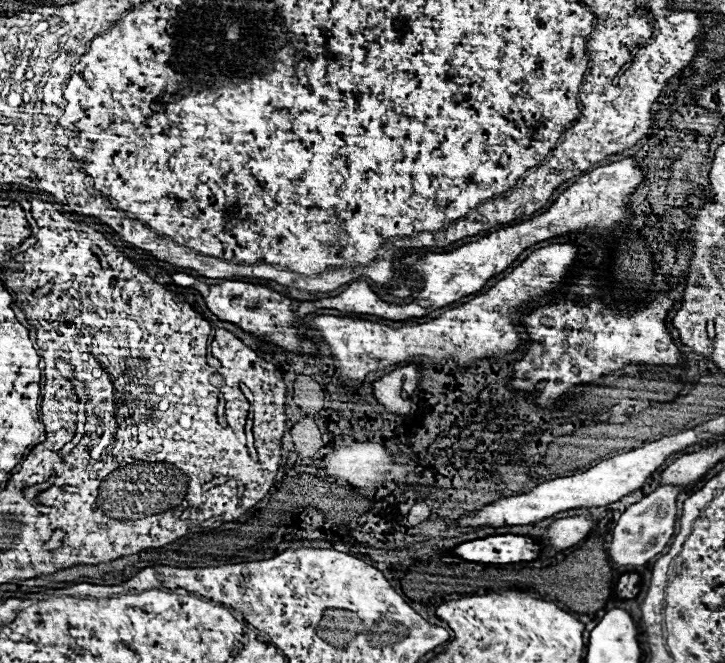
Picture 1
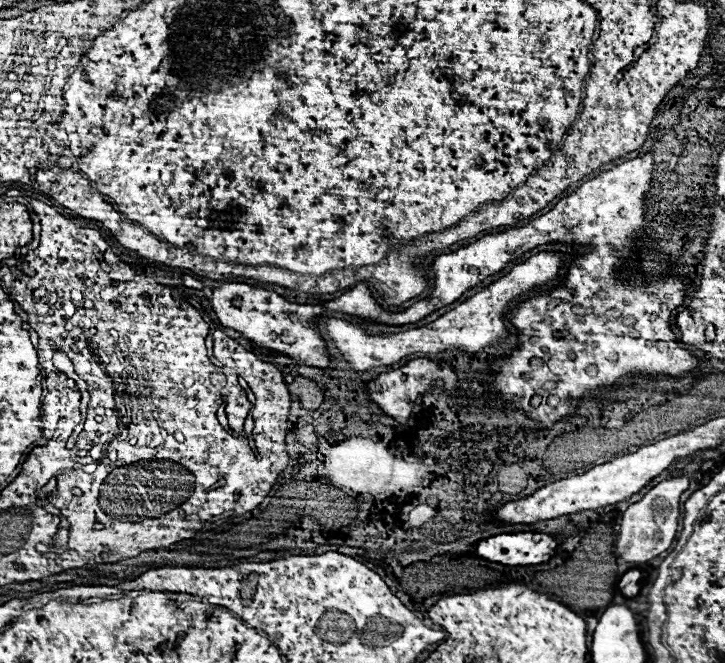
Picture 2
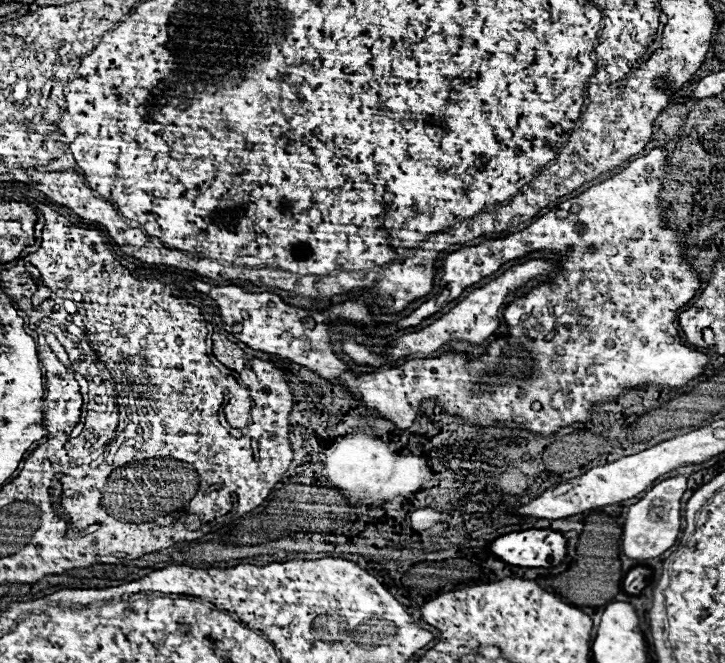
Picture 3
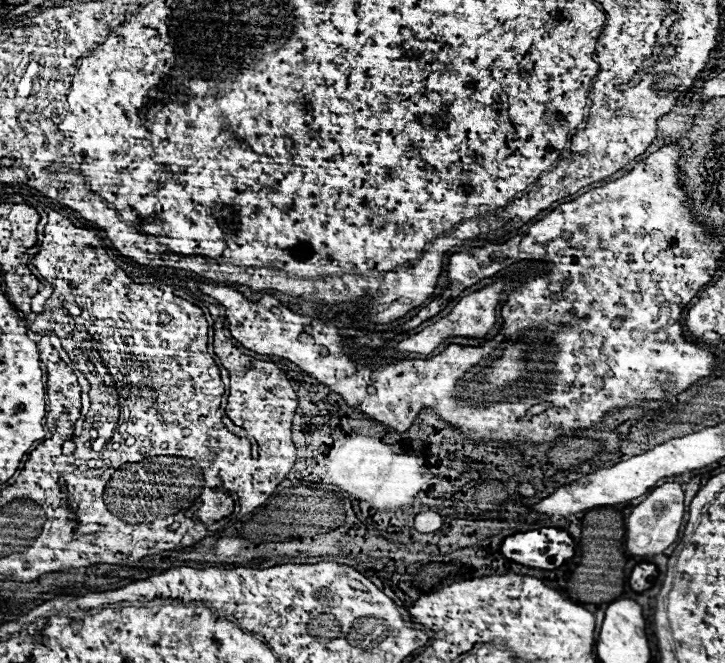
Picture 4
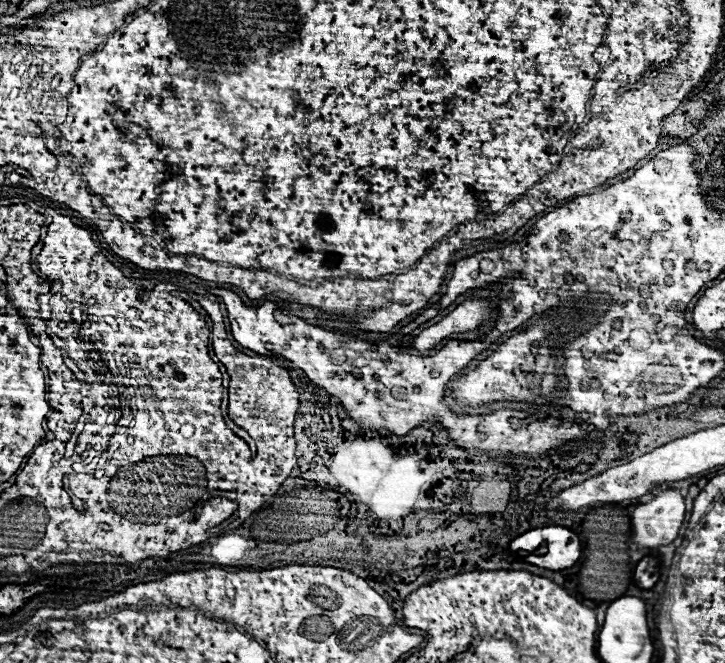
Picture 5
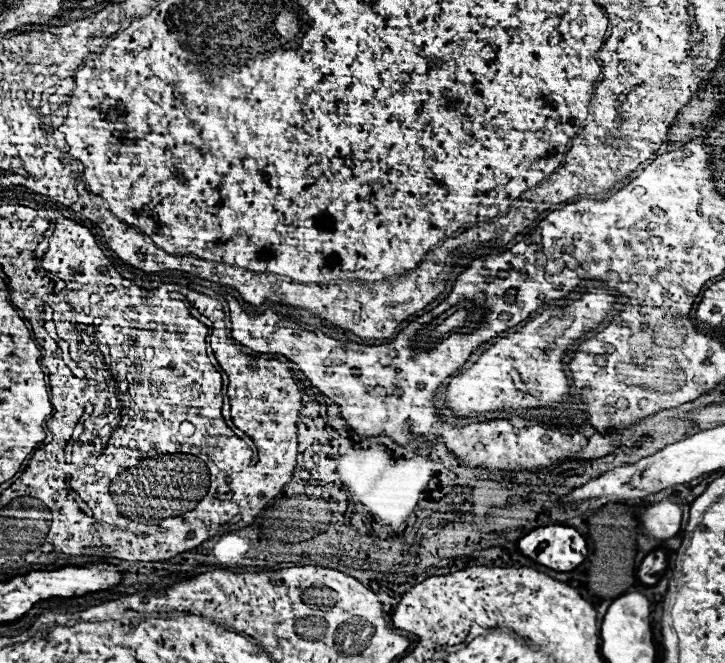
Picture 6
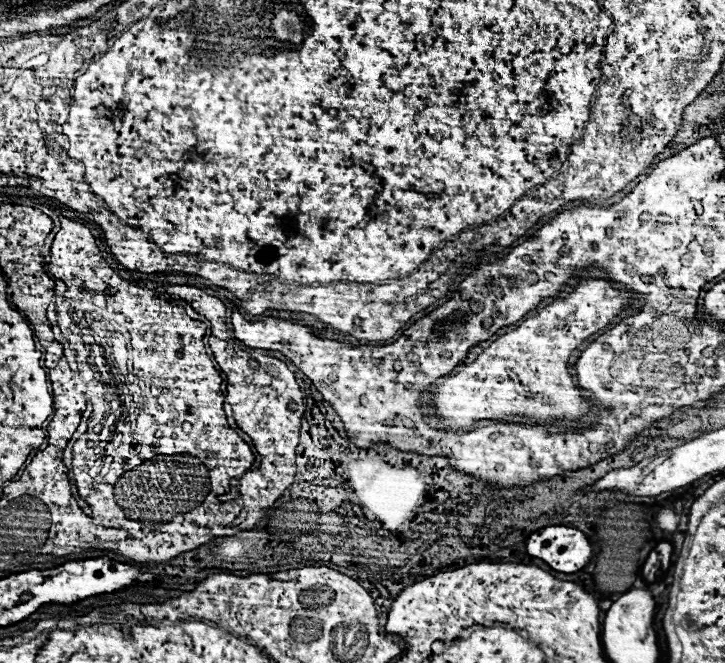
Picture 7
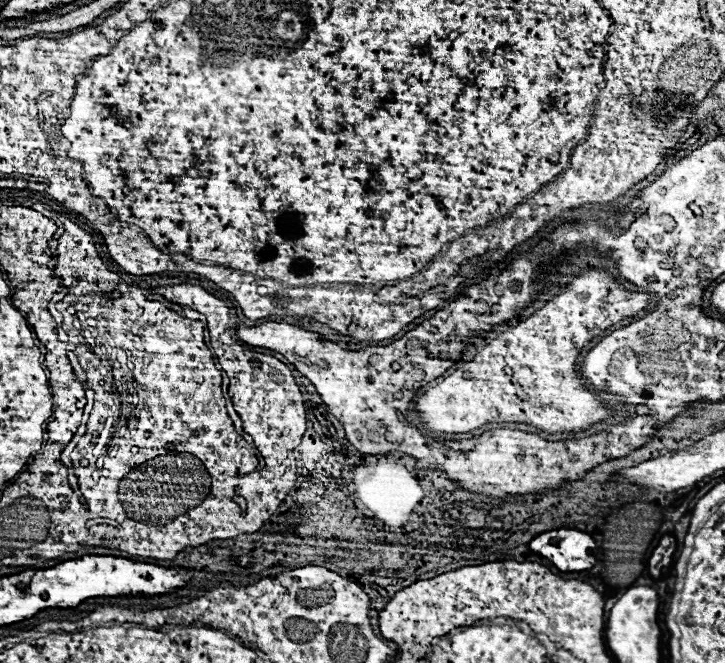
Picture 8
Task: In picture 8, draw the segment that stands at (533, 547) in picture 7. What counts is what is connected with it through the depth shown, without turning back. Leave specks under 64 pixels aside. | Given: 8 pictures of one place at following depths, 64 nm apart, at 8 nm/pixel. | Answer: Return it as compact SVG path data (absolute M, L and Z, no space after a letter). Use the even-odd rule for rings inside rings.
M558 528L542 532L530 540L530 550L542 558L548 558L560 572L580 572L596 564L596 542L570 528Z

